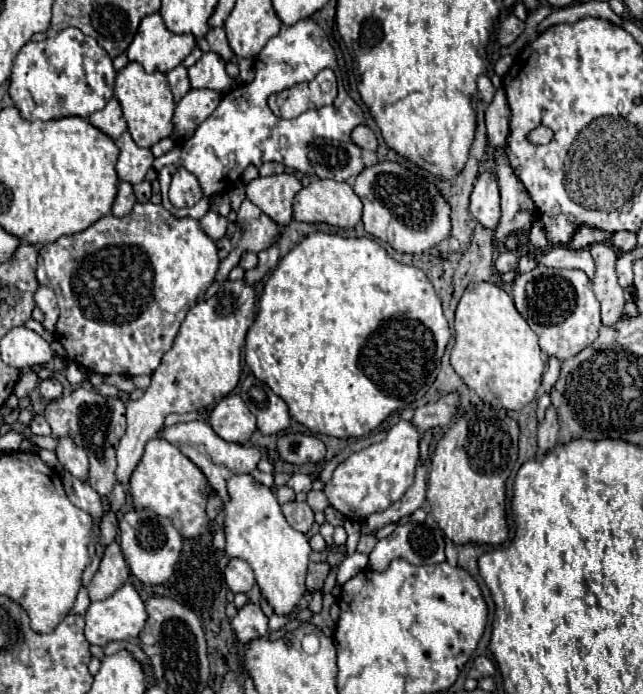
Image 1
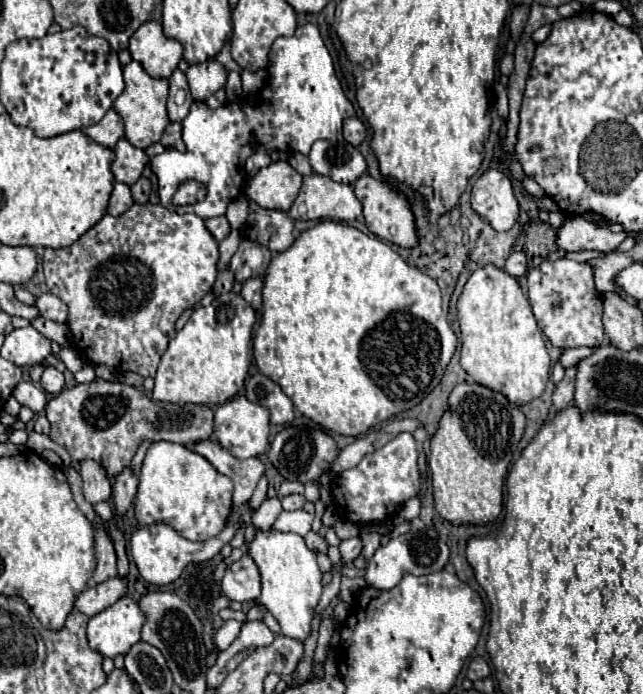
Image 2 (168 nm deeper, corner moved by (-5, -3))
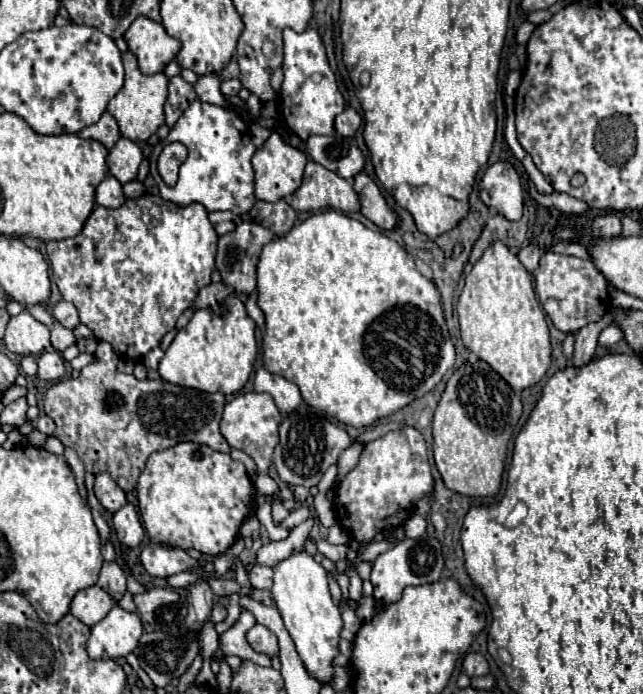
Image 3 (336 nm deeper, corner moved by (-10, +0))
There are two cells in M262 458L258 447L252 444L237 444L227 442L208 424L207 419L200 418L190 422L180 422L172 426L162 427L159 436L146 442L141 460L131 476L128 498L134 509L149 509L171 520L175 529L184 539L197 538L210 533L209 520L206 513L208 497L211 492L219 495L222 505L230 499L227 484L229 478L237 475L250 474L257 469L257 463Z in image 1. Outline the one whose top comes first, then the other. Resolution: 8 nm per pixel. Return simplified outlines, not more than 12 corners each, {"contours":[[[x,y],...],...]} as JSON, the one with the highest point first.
{"contours":[[[200,418],[162,427],[211,483],[222,505],[229,478],[262,458],[252,444],[227,442]],[[146,442],[131,476],[134,509],[184,539],[210,533],[213,489],[179,448]]]}

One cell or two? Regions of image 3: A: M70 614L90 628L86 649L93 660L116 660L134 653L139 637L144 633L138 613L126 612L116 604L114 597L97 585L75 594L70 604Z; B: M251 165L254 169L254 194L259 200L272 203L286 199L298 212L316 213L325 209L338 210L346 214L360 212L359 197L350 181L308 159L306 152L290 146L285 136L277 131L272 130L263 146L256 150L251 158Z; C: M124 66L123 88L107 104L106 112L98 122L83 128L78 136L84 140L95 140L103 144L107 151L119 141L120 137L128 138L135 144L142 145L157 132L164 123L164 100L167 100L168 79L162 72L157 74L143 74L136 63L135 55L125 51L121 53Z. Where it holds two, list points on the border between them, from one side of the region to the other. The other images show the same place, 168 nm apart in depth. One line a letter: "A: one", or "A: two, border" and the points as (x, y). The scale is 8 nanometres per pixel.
A: two, border (116, 605), (103, 616), (90, 629)
B: two, border (308, 159), (304, 165), (302, 179), (289, 199)
C: two, border (106, 112), (116, 121), (118, 132), (121, 136)

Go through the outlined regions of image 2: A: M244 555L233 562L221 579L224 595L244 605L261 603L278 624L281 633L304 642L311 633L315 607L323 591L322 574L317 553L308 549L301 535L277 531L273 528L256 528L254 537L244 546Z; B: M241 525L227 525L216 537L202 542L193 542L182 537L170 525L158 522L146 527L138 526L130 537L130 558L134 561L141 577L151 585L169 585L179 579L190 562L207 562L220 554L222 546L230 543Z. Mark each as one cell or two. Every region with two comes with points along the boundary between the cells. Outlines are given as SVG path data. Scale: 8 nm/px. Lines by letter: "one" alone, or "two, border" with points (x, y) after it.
A: two, border (245, 551), (258, 569), (260, 577), (259, 601)
B: one

